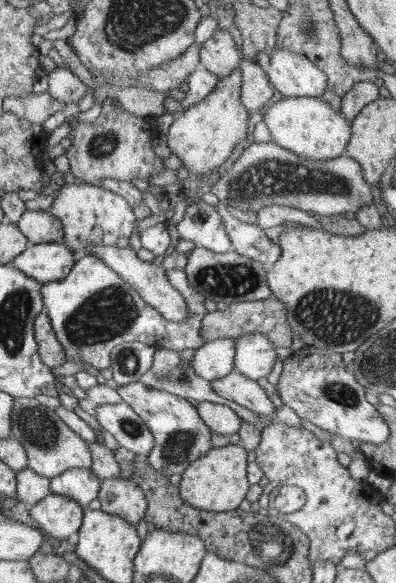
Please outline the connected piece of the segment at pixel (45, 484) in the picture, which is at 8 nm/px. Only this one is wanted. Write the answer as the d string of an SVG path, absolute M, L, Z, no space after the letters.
M27 465L16 473L16 493L19 501L32 508L51 493L50 480Z

